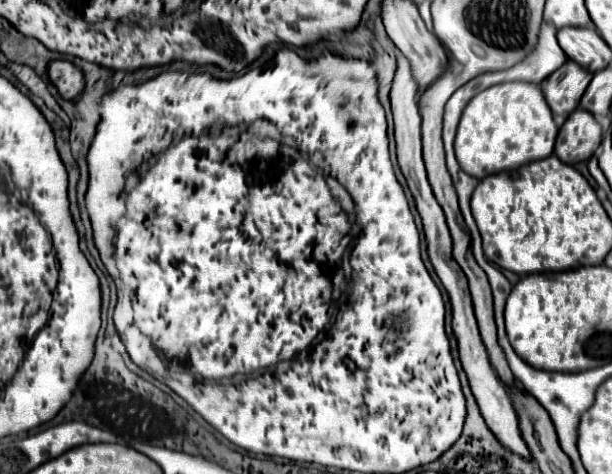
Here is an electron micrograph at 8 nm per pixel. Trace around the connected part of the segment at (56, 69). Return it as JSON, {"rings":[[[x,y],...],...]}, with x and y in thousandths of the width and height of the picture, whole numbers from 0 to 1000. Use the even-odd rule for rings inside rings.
{"rings":[[[103,127],[83,131],[80,165],[106,211],[119,215],[119,207],[129,207],[132,190],[139,190],[139,165],[136,165],[132,148],[126,139],[119,139],[116,131],[103,131]]]}

